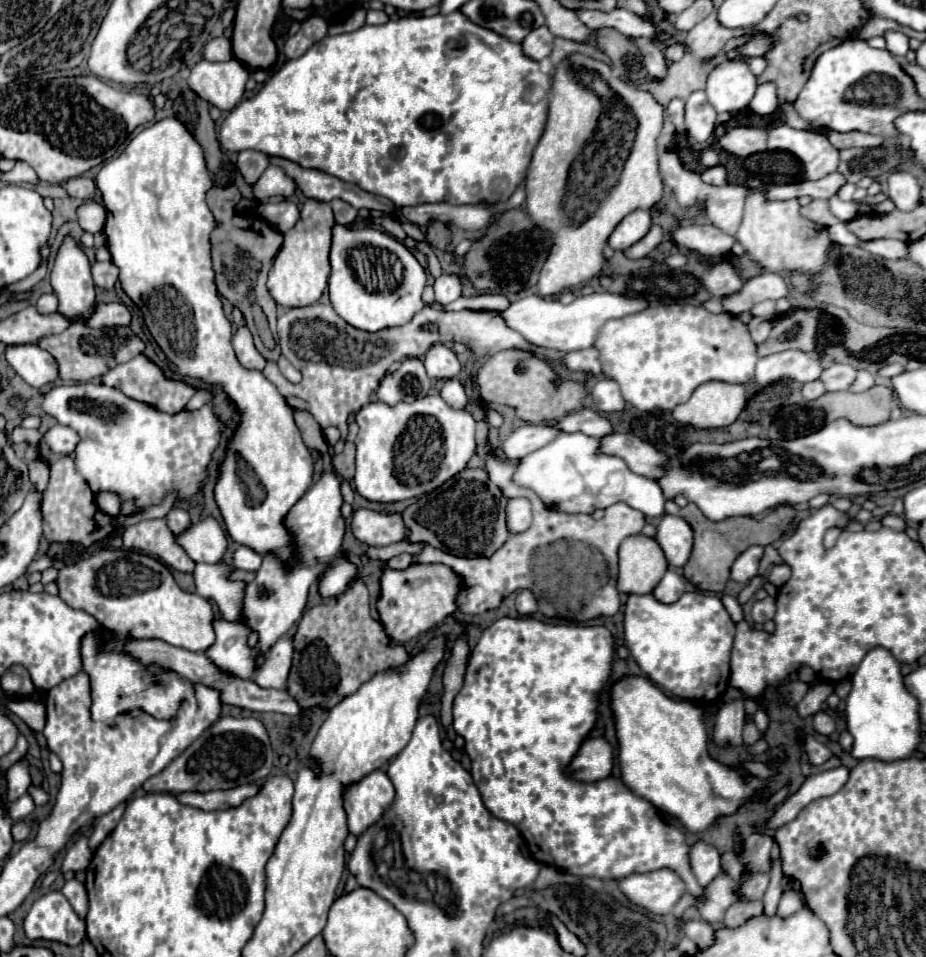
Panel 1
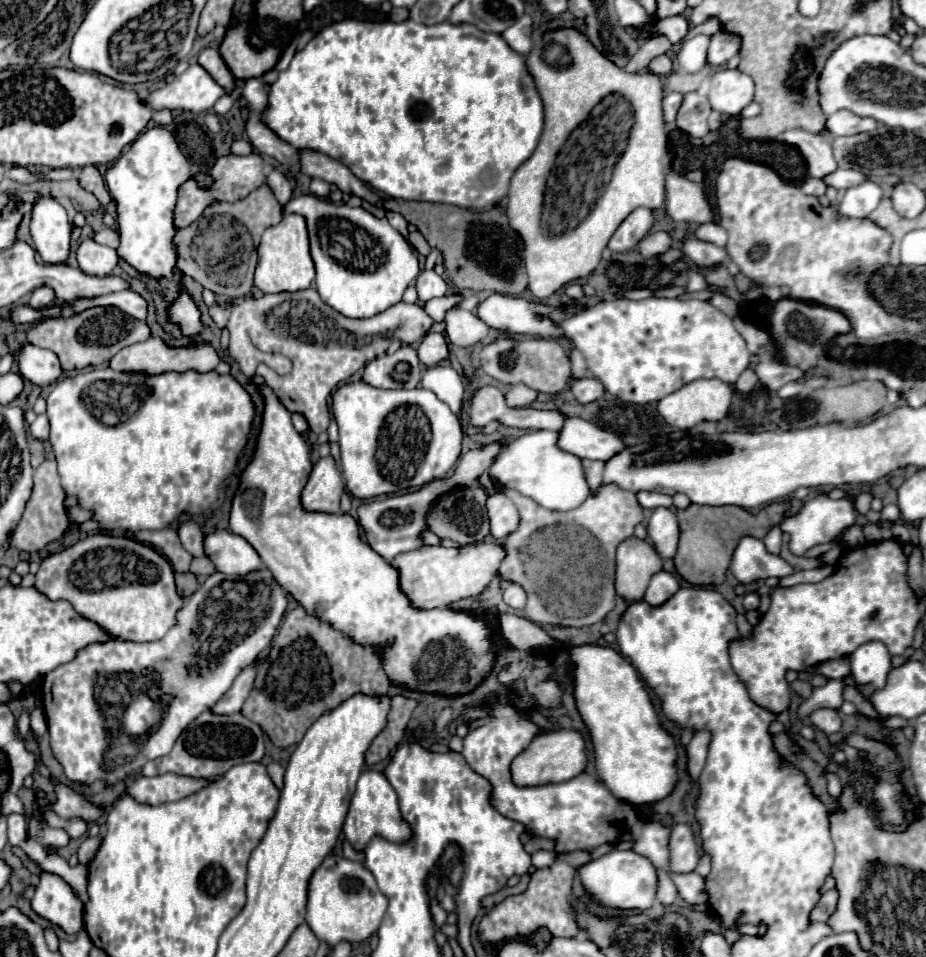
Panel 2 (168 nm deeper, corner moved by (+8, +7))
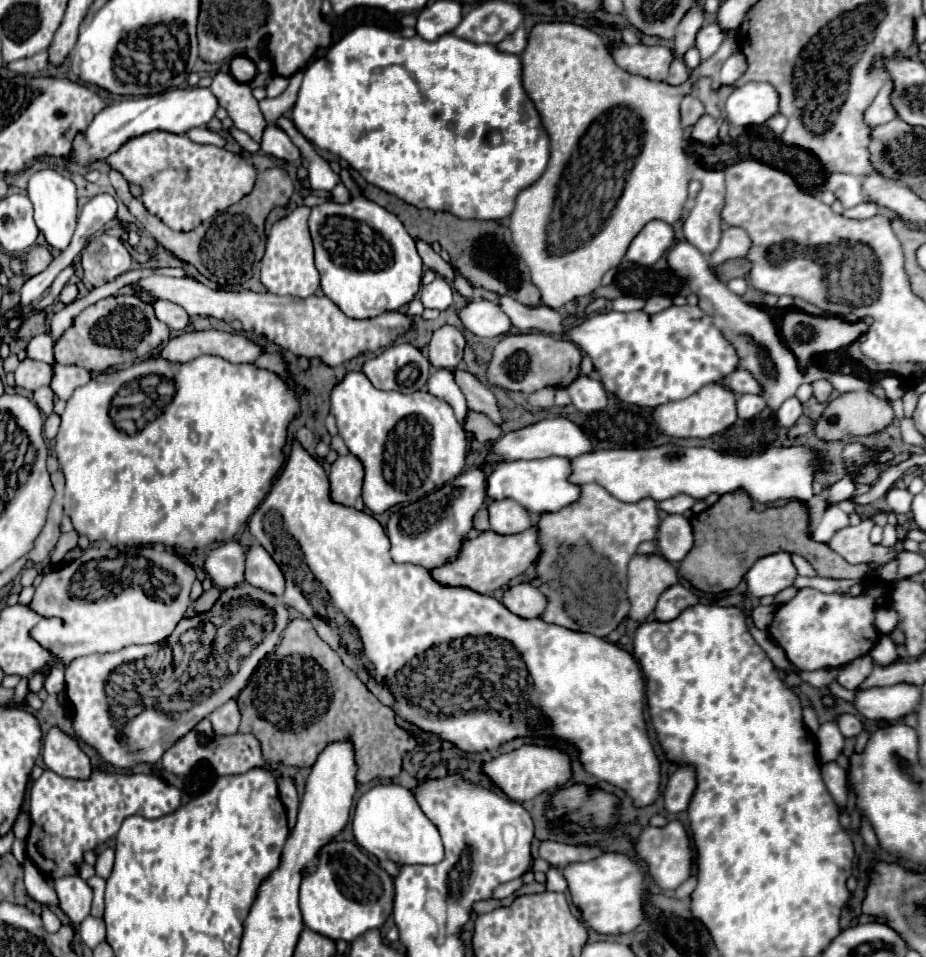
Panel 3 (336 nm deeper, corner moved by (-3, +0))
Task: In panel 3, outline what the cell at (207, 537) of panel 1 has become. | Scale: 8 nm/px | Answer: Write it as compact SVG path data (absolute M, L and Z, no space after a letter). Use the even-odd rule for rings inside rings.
M250 545L246 549L244 579L254 587L272 591L274 595L284 593L284 575L274 559L268 555L268 551L260 545Z

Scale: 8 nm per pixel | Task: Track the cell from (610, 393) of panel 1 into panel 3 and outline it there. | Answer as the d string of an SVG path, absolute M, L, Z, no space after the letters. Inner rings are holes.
M578 377L574 383L570 383L566 387L566 391L572 399L572 405L580 411L586 411L586 413L602 411L608 401L602 383L592 377Z

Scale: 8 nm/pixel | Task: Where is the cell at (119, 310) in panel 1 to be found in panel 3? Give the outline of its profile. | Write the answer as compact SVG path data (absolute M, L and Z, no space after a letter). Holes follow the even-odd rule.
M150 301L150 305L154 309L156 319L166 323L170 329L184 331L188 327L188 313L180 305L170 301Z

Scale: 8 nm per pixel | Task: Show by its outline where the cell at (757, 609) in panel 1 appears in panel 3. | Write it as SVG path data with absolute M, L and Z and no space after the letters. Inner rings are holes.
M758 605L758 607L752 611L754 625L756 625L758 629L766 629L766 627L772 623L774 611L776 611L776 607L774 607L774 605L770 605L770 607L762 607L762 605Z

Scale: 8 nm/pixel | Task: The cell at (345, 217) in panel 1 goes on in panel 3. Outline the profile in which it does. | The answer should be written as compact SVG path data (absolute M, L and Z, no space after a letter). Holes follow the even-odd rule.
M278 117L274 121L276 127L280 127L290 139L292 143L302 151L302 155L308 159L308 179L310 179L310 187L316 191L332 191L334 185L340 181L340 177L332 171L332 167L328 165L326 159L322 159L314 147L308 143L306 137L302 137L302 133L294 127L294 123L288 117Z

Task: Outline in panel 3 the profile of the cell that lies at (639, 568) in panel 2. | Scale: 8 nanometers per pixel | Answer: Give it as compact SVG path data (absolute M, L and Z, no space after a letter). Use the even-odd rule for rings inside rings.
M636 553L628 563L630 619L642 623L656 607L660 593L678 583L678 571L662 555Z

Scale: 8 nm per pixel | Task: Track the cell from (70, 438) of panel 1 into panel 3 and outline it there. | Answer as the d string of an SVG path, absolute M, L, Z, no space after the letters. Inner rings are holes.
M52 413L46 421L44 421L44 437L46 439L54 439L56 433L58 433L58 427L60 427L60 417L56 413Z

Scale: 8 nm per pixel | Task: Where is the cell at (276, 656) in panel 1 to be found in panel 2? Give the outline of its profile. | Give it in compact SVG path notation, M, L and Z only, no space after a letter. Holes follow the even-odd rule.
M255 662L253 666L245 668L233 682L233 686L221 696L221 700L211 708L211 712L217 712L217 714L233 714L233 712L239 712L243 702L247 700L251 688L253 688L253 680L255 680L255 672L259 668L261 662Z

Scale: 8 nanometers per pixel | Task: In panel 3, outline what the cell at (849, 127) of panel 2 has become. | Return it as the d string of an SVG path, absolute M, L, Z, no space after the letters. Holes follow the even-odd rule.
M892 83L884 85L878 95L874 97L874 101L870 103L870 107L866 109L864 113L864 123L872 129L872 127L878 127L878 125L884 125L888 121L892 121L896 117L892 105L890 105L890 91L892 91Z

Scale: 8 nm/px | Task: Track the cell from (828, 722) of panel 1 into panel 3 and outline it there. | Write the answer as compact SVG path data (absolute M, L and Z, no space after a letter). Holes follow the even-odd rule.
M846 713L846 715L840 715L840 719L838 719L838 729L840 729L840 733L842 733L844 737L856 737L864 727L862 727L862 723L860 723L860 719L858 719L856 715Z

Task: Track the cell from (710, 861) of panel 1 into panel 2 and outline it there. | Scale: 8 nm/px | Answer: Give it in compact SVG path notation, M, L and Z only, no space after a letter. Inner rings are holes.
M687 824L671 826L669 836L669 870L677 874L693 872L697 860L701 856L701 848L697 844L697 836Z

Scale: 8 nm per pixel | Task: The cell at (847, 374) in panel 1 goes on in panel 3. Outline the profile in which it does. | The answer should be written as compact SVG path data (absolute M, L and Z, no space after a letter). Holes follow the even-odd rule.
M736 369L736 375L732 375L732 379L726 379L724 383L738 395L742 395L742 393L762 393L760 381L746 369Z

